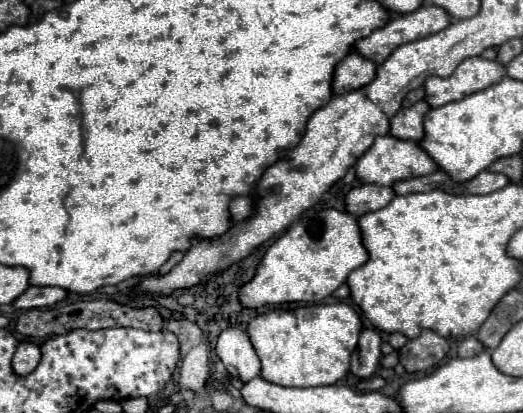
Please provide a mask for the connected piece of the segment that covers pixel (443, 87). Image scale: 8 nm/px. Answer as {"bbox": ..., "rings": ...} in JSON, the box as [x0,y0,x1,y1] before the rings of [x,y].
{"bbox":[425,56,505,108],"rings":[[[481,56],[463,60],[449,78],[431,76],[425,82],[425,100],[431,108],[443,106],[453,100],[461,100],[473,92],[485,90],[497,84],[505,76],[505,66],[497,60],[485,60]]]}

